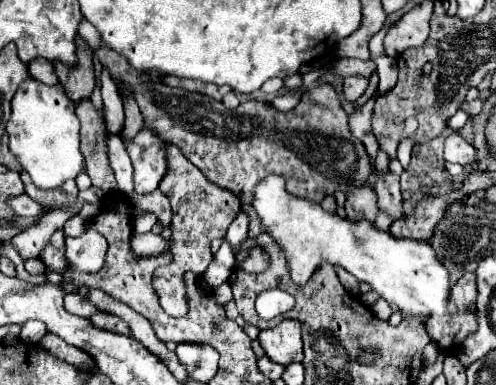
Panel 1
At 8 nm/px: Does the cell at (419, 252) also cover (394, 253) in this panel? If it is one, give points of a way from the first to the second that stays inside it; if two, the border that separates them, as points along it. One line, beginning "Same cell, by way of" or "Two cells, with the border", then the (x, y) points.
Same cell, by way of (407, 247)

